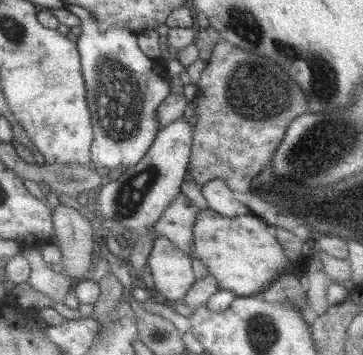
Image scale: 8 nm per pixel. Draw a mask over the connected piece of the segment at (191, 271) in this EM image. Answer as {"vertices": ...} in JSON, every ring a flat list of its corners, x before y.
{"vertices":[[158,237,149,267,156,289,170,301,185,300,196,286,195,257,178,248,168,237]]}

